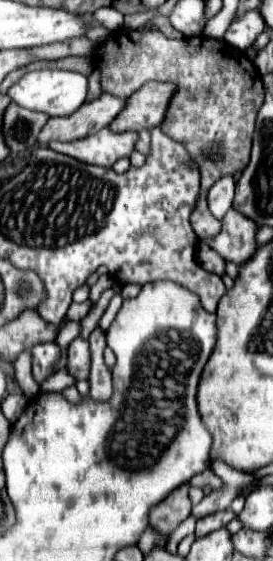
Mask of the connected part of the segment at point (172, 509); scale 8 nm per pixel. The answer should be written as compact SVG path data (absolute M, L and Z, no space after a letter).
M188 483L174 489L174 493L170 493L160 505L156 505L150 511L150 525L156 531L170 535L190 515L192 503L190 503L188 489L190 489Z

